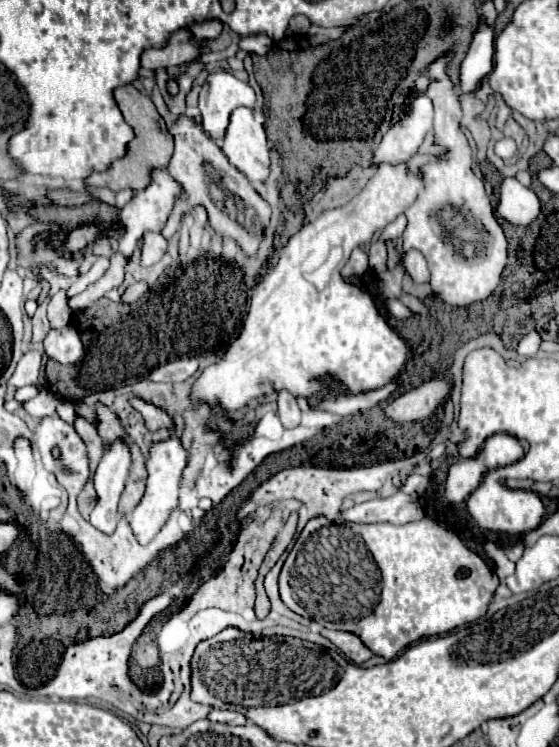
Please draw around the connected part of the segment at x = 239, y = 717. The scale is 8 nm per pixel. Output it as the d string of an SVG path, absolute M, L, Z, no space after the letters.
M212 711L208 715L210 721L220 721L220 723L228 723L228 725L246 725L246 717L238 711Z

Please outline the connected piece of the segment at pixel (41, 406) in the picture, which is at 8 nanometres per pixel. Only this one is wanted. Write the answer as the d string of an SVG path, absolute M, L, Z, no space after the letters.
M40 389L40 393L34 399L28 399L24 403L24 409L32 417L50 417L56 413L56 403L58 403L58 399L52 397L52 393L48 393L48 389Z

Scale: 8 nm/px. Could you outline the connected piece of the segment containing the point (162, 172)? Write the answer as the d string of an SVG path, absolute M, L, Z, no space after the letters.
M156 169L152 173L152 183L146 189L138 191L136 197L128 205L124 205L120 209L120 221L126 227L126 235L124 235L124 239L120 239L120 253L122 255L130 257L134 253L136 241L146 231L158 231L160 233L164 229L164 225L166 225L166 221L168 221L168 217L172 213L172 207L174 207L174 201L176 201L178 195L182 195L182 187L178 185L178 181L174 181L170 177L168 169Z

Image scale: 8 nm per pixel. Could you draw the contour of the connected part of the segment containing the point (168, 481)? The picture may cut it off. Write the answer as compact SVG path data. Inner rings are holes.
M172 437L168 441L160 441L156 445L152 445L146 467L148 467L146 493L144 493L142 503L130 515L130 527L142 545L148 545L154 539L154 535L160 531L160 527L166 523L170 511L178 503L178 483L180 483L182 471L186 467L186 453L182 449L182 443L176 437Z

